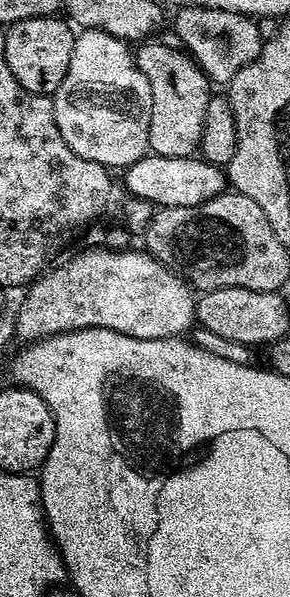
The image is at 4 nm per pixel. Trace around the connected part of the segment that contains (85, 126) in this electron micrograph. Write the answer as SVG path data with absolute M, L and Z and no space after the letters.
M83 28L75 36L68 71L52 100L56 127L76 155L107 167L125 167L147 156L152 87L148 87L135 50L126 41L104 30Z

